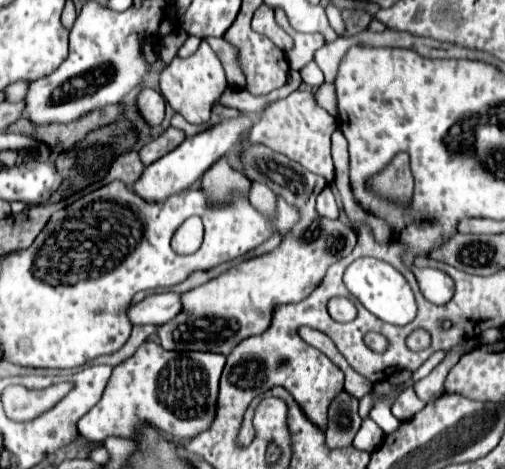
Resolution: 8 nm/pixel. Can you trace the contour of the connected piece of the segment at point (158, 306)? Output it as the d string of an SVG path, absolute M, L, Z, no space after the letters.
M156 293L140 303L128 305L126 313L132 325L162 325L180 313L180 295Z

